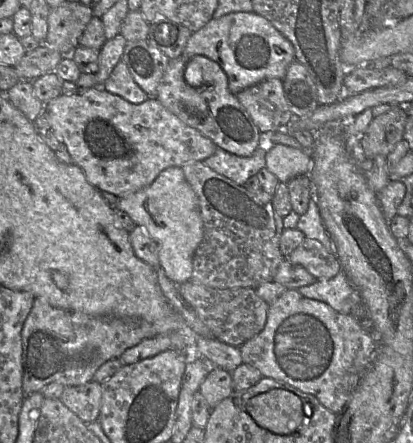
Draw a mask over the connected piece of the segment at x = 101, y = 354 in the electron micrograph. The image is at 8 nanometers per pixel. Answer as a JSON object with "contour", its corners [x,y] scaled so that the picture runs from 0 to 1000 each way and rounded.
{"contour":[[[85,673],[51,749],[58,896],[102,885],[102,878],[123,862],[148,865],[160,874],[201,869],[220,860],[230,840],[254,817],[288,808],[305,788],[344,767],[383,756],[380,738],[375,729],[337,718],[223,713],[191,702],[155,700],[123,691],[99,673]]]}

